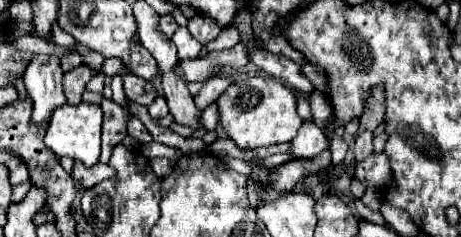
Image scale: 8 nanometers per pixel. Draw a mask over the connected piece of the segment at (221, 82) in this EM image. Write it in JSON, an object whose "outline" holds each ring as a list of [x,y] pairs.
{"outline":[[[219,76],[209,78],[209,80],[203,84],[201,92],[195,96],[195,106],[199,106],[201,110],[205,110],[209,104],[215,102],[215,98],[217,98],[217,96],[223,92],[223,88],[227,88],[229,84],[231,84],[229,78],[219,78]]]}

